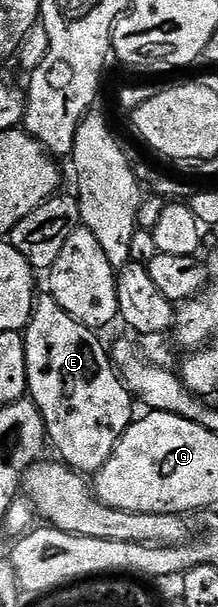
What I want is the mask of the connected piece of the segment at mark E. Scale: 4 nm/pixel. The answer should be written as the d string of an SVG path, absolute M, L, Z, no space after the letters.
M47 294L37 299L32 321L22 335L26 346L27 395L42 414L47 443L56 447L55 455L76 473L100 472L102 466L106 466L114 446L134 419L134 397L120 379L109 349L100 345L96 337L99 335L93 329L82 326L82 322L74 322L74 318L70 318L70 314L66 314L62 306L58 306L58 302L54 302L54 298Z

